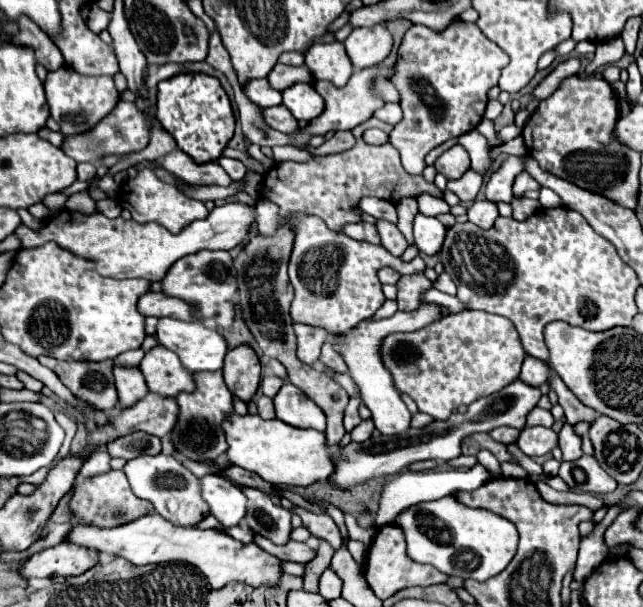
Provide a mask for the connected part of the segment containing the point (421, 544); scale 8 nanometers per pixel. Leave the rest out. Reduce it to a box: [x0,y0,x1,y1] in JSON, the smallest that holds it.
[395,496,519,582]

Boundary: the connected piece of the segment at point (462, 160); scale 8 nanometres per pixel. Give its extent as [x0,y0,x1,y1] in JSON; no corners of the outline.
[435,144,471,180]

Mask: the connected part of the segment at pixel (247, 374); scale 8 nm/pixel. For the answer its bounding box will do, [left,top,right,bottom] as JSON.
[223,346,261,404]

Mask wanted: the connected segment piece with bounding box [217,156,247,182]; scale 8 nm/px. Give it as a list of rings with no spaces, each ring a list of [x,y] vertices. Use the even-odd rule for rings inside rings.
[[[221,156],[217,162],[225,168],[225,172],[227,172],[227,174],[231,176],[231,180],[235,180],[235,182],[243,180],[245,174],[247,174],[247,168],[245,168],[239,160],[233,160],[233,158],[225,158],[225,156]]]

